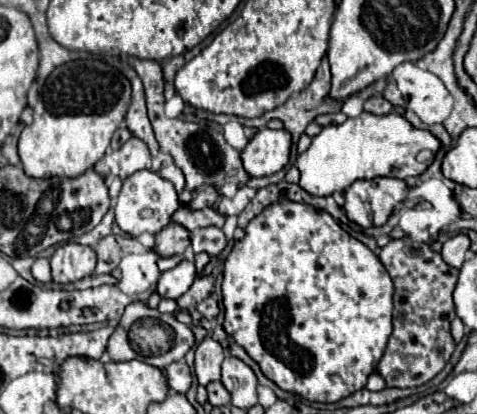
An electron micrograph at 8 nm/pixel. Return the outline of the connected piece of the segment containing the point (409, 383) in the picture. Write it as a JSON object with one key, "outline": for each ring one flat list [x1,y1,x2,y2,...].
{"outline":[[409,237,391,239,381,249,379,259,395,283,395,311,393,333,377,365,377,373,385,379,387,387,419,387,431,381,455,351,451,335,451,321,455,319,451,293,457,285,459,269,449,267,431,245]]}

